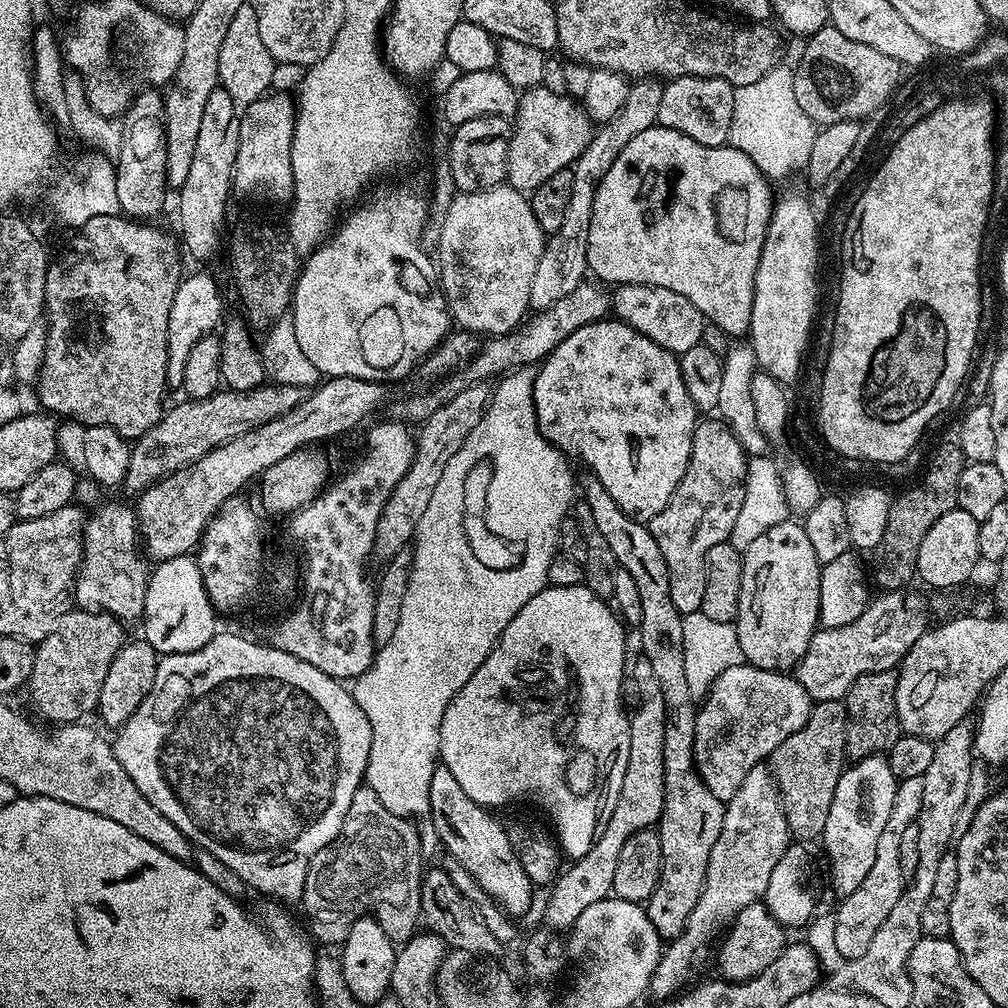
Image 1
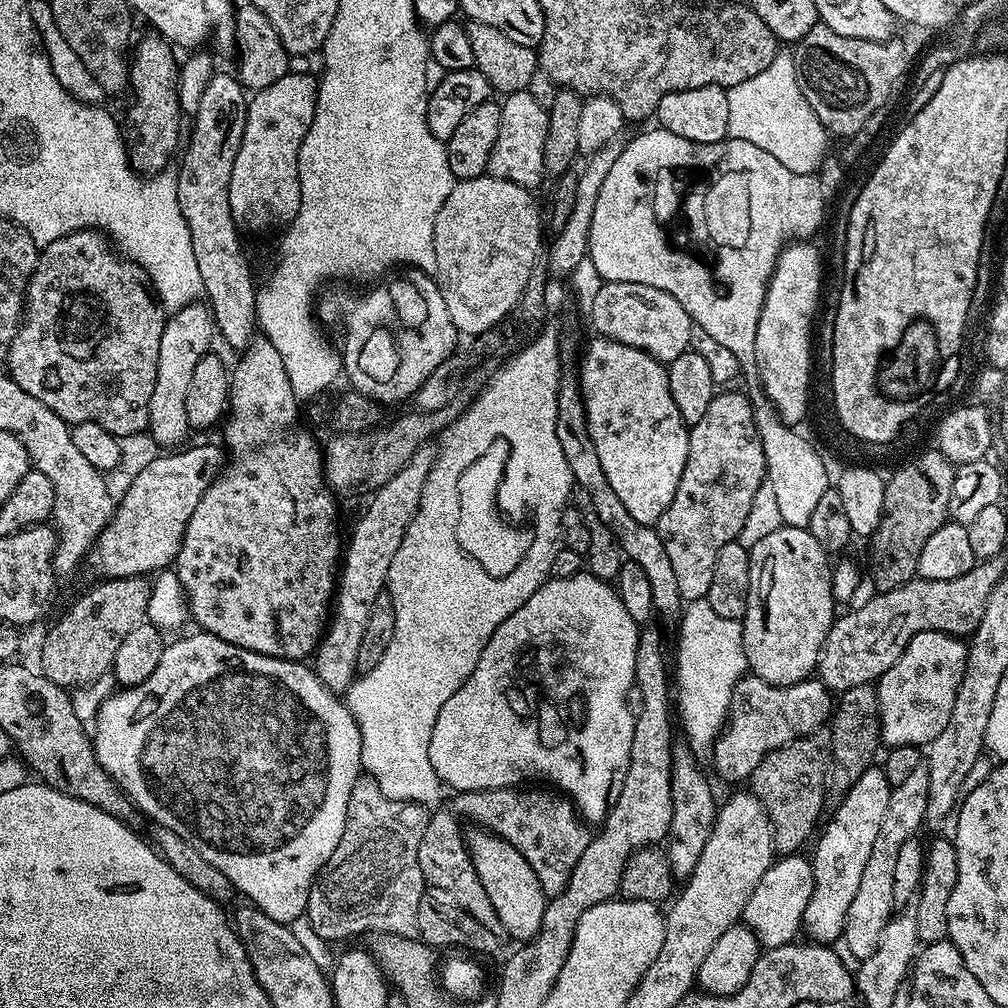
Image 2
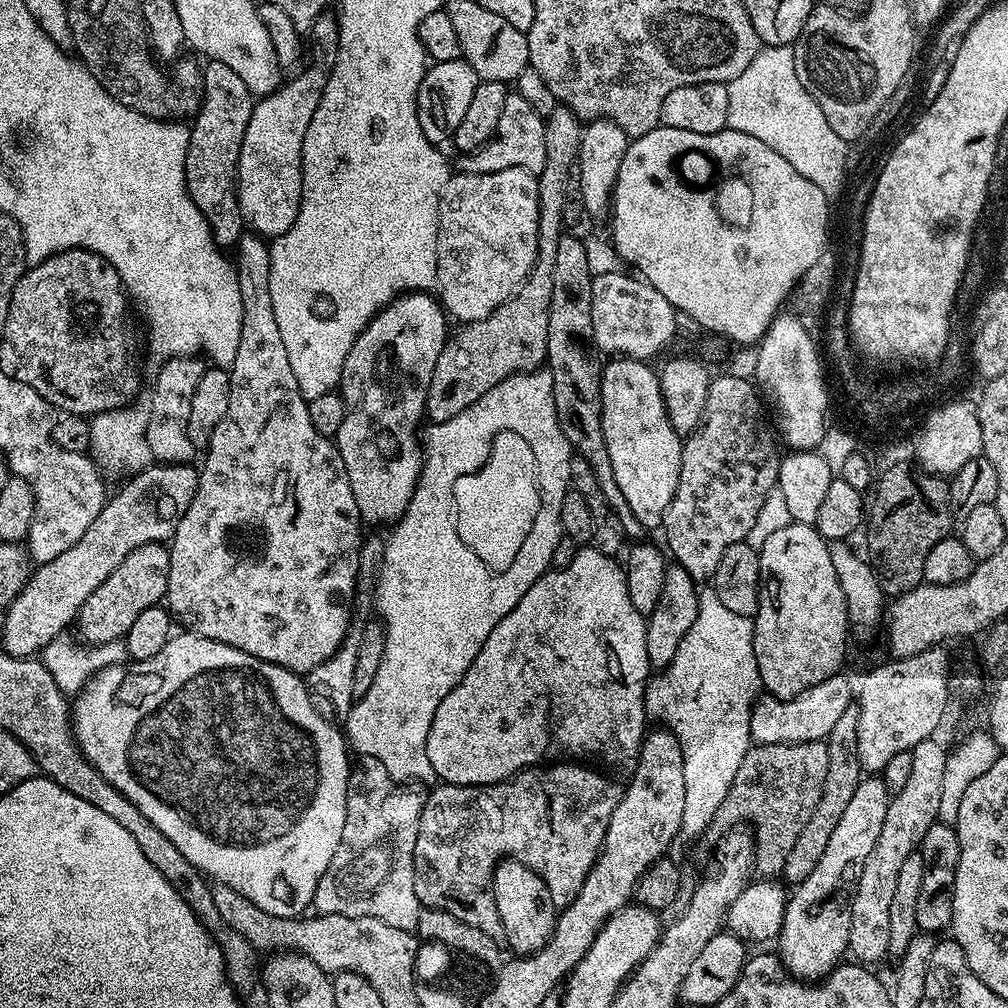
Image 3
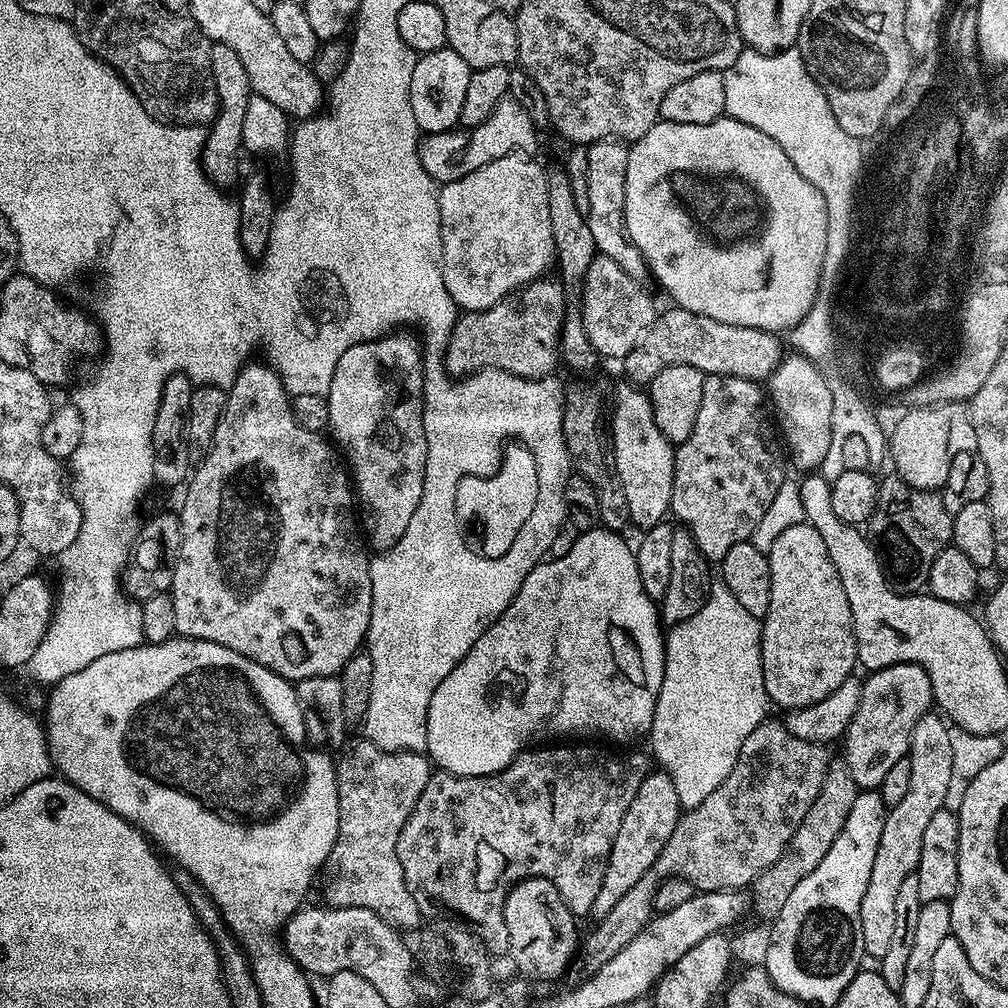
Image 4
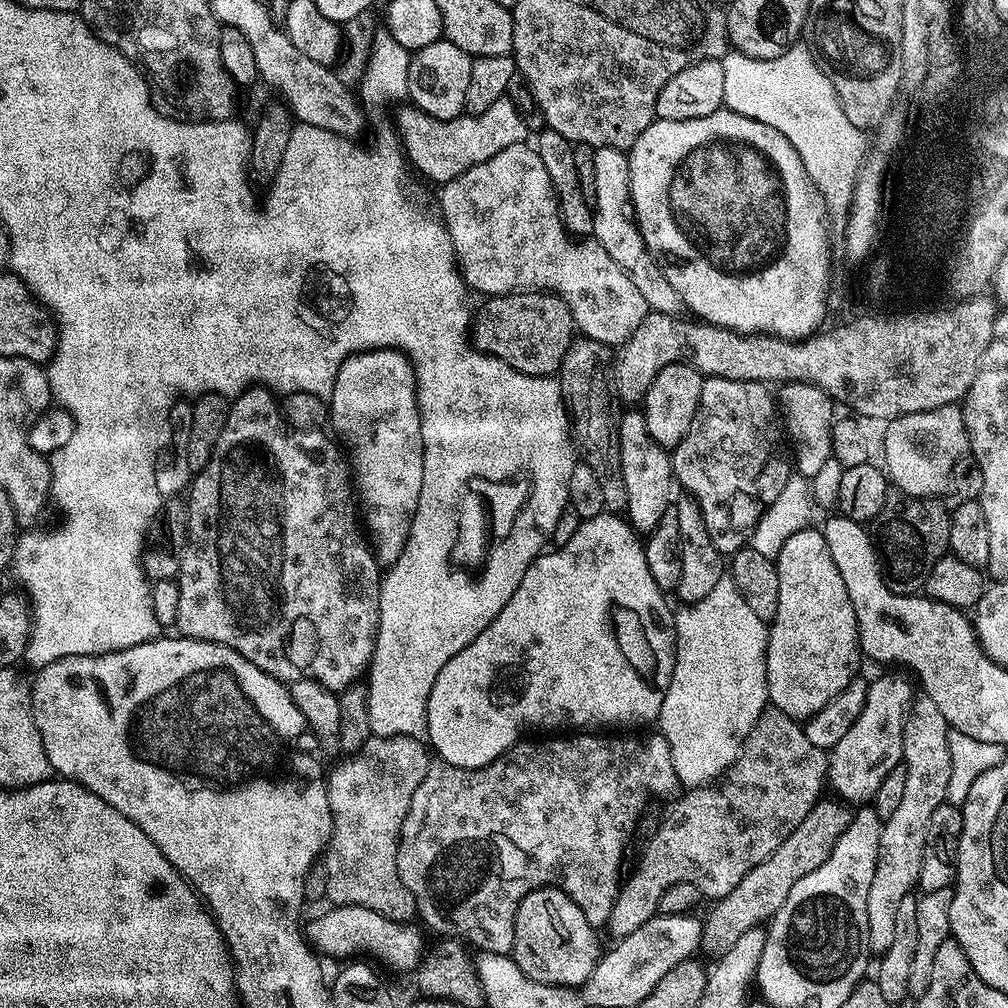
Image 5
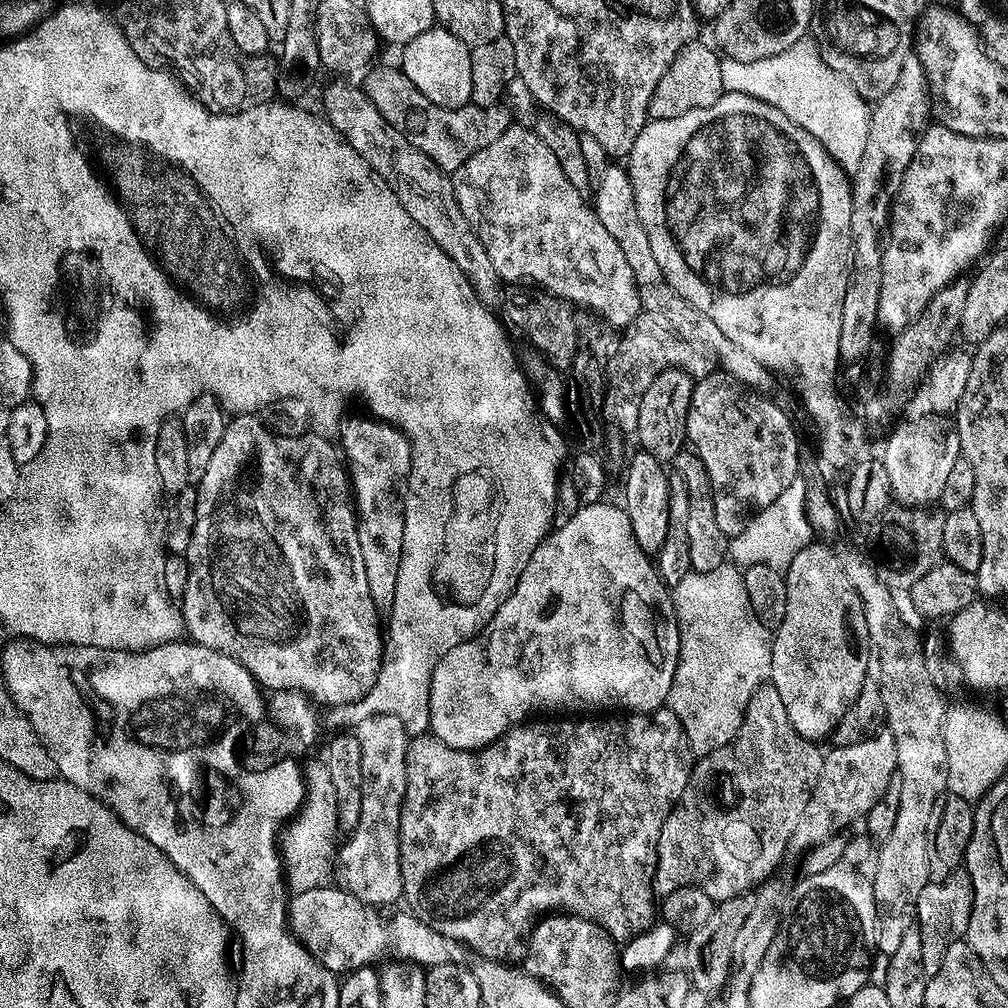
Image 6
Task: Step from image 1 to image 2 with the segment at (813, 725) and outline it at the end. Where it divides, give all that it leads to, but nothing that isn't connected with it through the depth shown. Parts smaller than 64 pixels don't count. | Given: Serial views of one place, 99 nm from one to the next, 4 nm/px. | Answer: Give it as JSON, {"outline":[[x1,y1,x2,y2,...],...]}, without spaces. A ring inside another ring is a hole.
{"outline":[[813,734,766,754,766,758,762,758,762,762,758,762,758,766,752,772,750,791,758,798,758,802,762,802,770,818,776,850,780,856,799,853,803,849,800,847,808,839,809,841,813,839,826,812,824,790,828,787,829,763,829,737,824,734]]}

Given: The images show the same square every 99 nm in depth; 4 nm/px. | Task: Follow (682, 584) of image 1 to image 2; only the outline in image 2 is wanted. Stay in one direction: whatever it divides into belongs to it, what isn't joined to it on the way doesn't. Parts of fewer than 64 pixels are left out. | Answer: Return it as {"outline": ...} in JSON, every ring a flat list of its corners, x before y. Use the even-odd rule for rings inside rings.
{"outline":[[717,391,716,397,710,402,710,407,706,409,706,414,702,419,688,430,688,457,686,458,686,466,682,470,682,478,678,482,678,490,674,490,674,502,670,502,670,506,666,506,666,514,662,514,662,518,658,518,658,522,654,525,657,534,662,538,662,546,666,546,666,555,670,557,670,563,674,569,674,579,678,581,678,594,681,601,703,600,707,597,710,590,710,581,714,578,714,561,718,559,718,550,722,550,722,546,726,546,731,540,739,537,742,526,746,523,746,517,750,515,750,506,754,503,754,494,758,494,760,487,766,483,766,475,768,472,768,456,764,453,764,444,760,441,760,432,756,429,756,416,752,413,752,404,740,392,724,392]]}

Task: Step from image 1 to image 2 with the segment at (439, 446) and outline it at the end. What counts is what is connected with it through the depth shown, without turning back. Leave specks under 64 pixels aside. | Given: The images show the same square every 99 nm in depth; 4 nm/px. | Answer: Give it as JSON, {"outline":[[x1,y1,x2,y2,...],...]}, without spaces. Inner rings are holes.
{"outline":[[431,443,418,446,398,474,371,493,368,509,361,514,349,542,347,539,338,568,338,589,334,594,330,625,314,653,316,677,334,693,347,693,358,675,358,645,362,643,362,630,366,630,366,618,370,618,370,609,378,594,385,591,390,562,394,562,394,554,398,546,402,546,402,538,406,538,406,530,410,522,414,522,414,514,418,514,422,490,436,461,436,454,437,449]]}

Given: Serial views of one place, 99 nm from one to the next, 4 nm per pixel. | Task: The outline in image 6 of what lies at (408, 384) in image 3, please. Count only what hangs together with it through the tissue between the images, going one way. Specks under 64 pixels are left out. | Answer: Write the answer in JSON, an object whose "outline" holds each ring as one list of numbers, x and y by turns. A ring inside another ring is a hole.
{"outline":[[383,418,375,419,345,419,338,428,338,444,346,457,346,467,350,473,354,507,358,513,358,542,362,546,362,562,366,565,370,598,374,598,377,612,387,614,394,606,398,566,402,562,405,493,396,492,396,487,399,484,401,487,407,481,408,472,412,469,412,444,395,424,389,424]]}

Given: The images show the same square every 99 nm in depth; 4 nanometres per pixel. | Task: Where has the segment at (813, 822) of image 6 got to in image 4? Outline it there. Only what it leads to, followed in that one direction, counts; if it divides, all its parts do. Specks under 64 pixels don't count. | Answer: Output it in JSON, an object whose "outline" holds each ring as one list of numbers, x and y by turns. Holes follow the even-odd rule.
{"outline":[[895,664,871,673,862,683,858,714,842,737,842,759,854,778,857,789,879,789,882,778,898,758,907,756,910,738,918,718,933,707,932,687,926,670,917,664]]}

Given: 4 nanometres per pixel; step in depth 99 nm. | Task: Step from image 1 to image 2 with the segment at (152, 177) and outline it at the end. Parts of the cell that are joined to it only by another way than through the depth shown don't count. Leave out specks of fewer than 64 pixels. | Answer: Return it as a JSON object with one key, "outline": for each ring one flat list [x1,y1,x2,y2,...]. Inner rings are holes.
{"outline":[[159,34,151,35,142,37,136,44,136,57,132,60,132,105,128,108,128,128,126,124,128,158,140,174,163,173,176,147,178,152,182,144,182,113,178,102,180,64,172,53,175,52,173,45]]}

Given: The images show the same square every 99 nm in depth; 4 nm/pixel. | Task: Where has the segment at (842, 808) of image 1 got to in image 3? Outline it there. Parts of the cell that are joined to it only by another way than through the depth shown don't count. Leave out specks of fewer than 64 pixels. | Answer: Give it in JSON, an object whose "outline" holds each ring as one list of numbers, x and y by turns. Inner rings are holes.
{"outline":[[876,774,865,775,858,790,854,790,852,801,846,805,846,811,822,853,822,859,818,866,814,866,814,874,810,874,810,878,806,878,801,884,795,885,794,891,789,895,778,937,778,955,791,975,805,982,816,982,827,976,845,959,850,938,850,897,857,878,862,874,862,866,866,866,866,858,870,858,870,850,874,850,874,842,878,842,878,834,882,834,882,821,886,818,889,799,890,793,883,779]]}

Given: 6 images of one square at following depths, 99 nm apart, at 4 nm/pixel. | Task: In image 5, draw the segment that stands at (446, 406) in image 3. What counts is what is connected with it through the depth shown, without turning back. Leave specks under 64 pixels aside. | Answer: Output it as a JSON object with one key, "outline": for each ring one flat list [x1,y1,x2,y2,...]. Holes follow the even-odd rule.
{"outline":[[508,292,505,296,489,296,483,301,484,309,477,311,474,316,474,323,470,329,470,339,473,344,482,352,488,352,491,356,496,356,502,362,506,362,510,366,514,366,514,370,518,370,522,374,530,374,531,376,552,376,559,373,560,364,566,356,566,350,569,349,574,337,574,321,572,311,568,309,568,303,561,296,557,296,550,292]]}

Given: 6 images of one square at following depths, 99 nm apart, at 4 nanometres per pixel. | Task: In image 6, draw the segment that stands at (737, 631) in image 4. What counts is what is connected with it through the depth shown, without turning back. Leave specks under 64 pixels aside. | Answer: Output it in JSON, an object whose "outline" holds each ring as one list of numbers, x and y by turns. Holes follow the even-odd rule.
{"outline":[[725,562,715,570,708,570,706,572,688,572,686,578,682,578,682,582,678,582,678,586,671,589,670,595,672,605,676,611,678,630,680,631,680,657,678,658,678,666,674,670,674,682,670,686,667,707,678,718,678,722,684,731,684,739,688,742,689,749,691,749,697,757,701,757,707,755,708,752,725,748,728,744,732,743,732,739,738,734,738,730,742,726,742,718,746,714,746,706,750,706,750,698,754,698,754,690,758,690,762,687,769,677,771,677,773,633,766,626,762,626,762,622,758,622,754,610,750,610,750,598,746,598,744,574,735,563]]}

